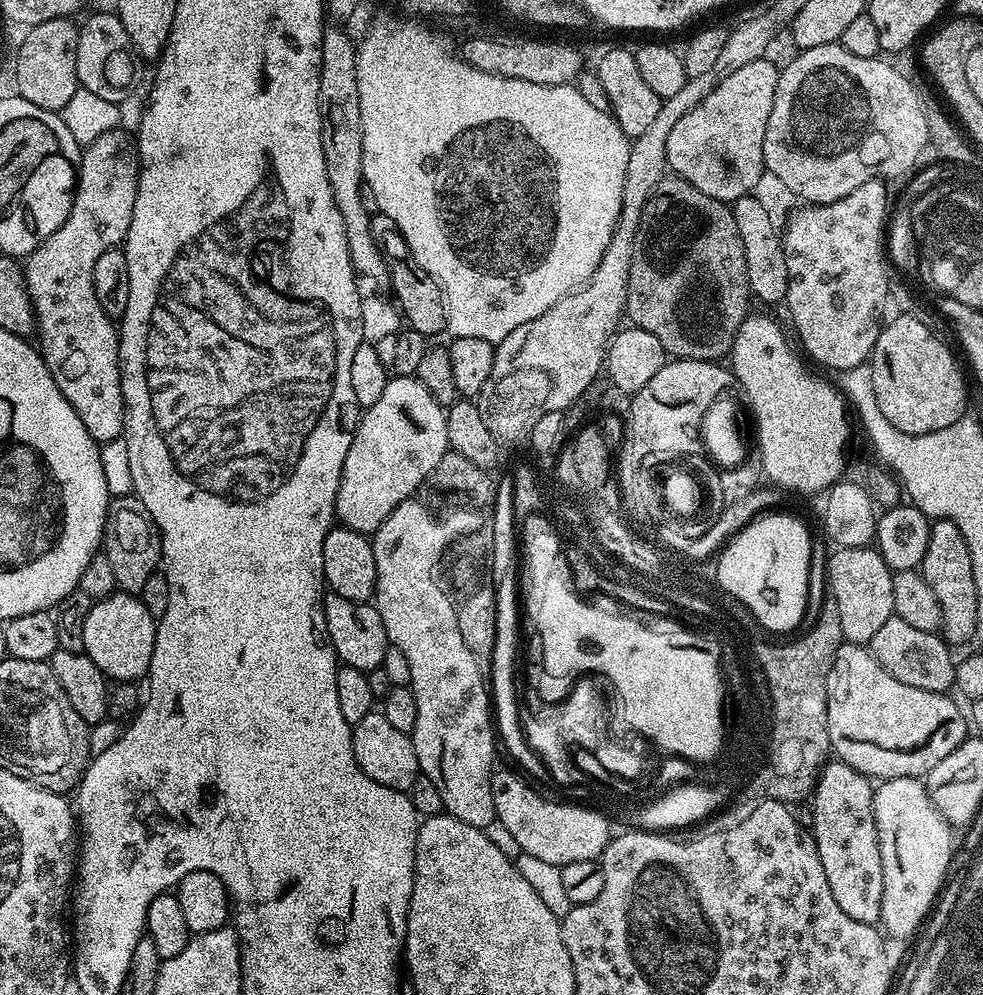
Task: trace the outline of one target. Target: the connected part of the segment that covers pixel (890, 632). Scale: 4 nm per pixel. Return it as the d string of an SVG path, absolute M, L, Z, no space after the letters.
M895 615L887 619L885 625L874 634L868 649L891 677L906 686L947 693L955 683L955 663L950 656L951 649L947 641L939 633L915 629Z

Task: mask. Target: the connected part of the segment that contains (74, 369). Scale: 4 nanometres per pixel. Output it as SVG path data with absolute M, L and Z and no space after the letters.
M123 127L106 130L106 134L102 134L102 138L94 138L94 142L87 144L81 151L80 167L76 173L76 193L72 199L67 222L62 226L58 226L58 230L54 230L54 234L50 234L50 238L46 238L41 242L26 257L26 263L23 265L24 281L28 287L28 292L32 296L32 313L36 316L34 332L37 337L40 335L38 351L44 357L46 366L50 370L58 390L62 390L66 402L70 402L70 406L74 406L78 418L82 418L82 426L86 426L86 434L90 434L90 438L94 438L99 445L111 440L119 440L124 435L124 395L120 385L120 333L113 317L107 316L102 310L102 306L98 306L98 298L94 294L94 262L98 262L98 257L106 254L106 250L123 245L130 230L130 222L134 218L134 198L138 194L138 178L140 177L140 151L136 149L133 133L124 131Z

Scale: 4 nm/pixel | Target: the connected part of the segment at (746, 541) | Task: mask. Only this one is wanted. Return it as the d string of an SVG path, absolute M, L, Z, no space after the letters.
M769 511L756 517L736 533L719 553L720 560L715 561L717 574L724 579L724 584L732 587L732 592L738 593L738 599L745 601L756 611L756 616L764 619L764 624L786 626L796 624L798 610L807 608L808 571L811 568L811 552L814 536L808 533L808 528L796 516L787 516L784 512Z

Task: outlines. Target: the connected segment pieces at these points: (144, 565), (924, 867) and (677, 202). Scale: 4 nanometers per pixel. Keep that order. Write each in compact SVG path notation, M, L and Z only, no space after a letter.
M135 495L109 499L102 555L110 562L116 587L122 592L139 594L146 586L146 581L150 579L150 574L154 574L161 567L160 531L154 518L150 518L150 514L140 505Z
M907 776L881 780L872 793L872 809L882 854L882 914L880 924L889 937L915 937L933 911L932 903L953 862L954 829L930 802L923 779Z
M665 174L658 182L654 194L650 194L650 198L642 210L640 233L636 235L634 242L634 254L628 275L628 297L624 303L627 319L632 319L629 320L631 327L641 328L647 330L649 334L654 334L654 338L658 338L658 342L662 342L665 353L669 357L677 360L710 360L716 362L731 353L738 326L742 326L742 322L750 314L748 300L750 301L750 293L748 275L746 274L746 250L742 250L742 234L738 234L738 226L734 223L731 207L723 200L712 200L706 194L702 194L702 190L690 186L690 182L686 182L682 177L675 174Z

